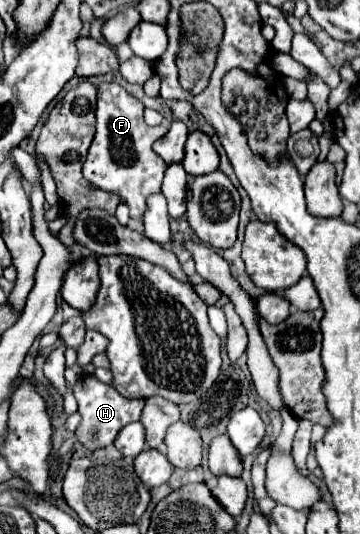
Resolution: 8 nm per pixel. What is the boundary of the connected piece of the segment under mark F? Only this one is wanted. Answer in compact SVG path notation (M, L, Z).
M102 83L98 87L98 107L96 107L96 137L90 145L88 157L82 165L84 177L100 187L122 197L130 207L132 219L142 219L146 209L146 197L160 193L162 177L166 171L164 161L152 151L152 143L164 137L170 129L170 123L150 127L144 123L144 105L126 93L118 83Z

